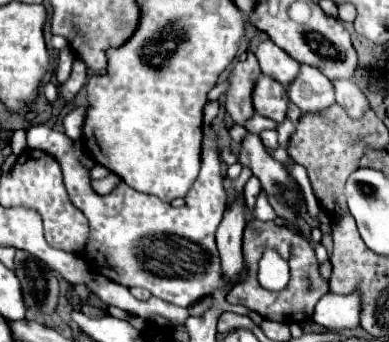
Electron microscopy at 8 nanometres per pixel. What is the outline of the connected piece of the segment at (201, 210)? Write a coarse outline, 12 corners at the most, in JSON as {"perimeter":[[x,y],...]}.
{"perimeter":[[32,125],[90,223],[84,259],[124,287],[190,307],[224,279],[216,129],[172,207],[90,185],[82,139]]}

